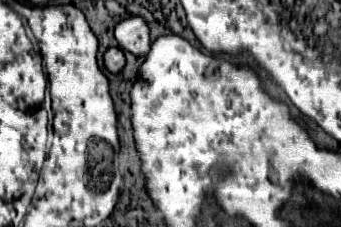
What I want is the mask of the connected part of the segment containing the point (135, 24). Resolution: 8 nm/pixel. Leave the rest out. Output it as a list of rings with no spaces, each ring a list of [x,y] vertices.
[[[129,17],[129,19],[119,21],[115,25],[113,35],[115,35],[119,47],[133,55],[147,55],[147,51],[151,47],[149,27],[141,17]]]

